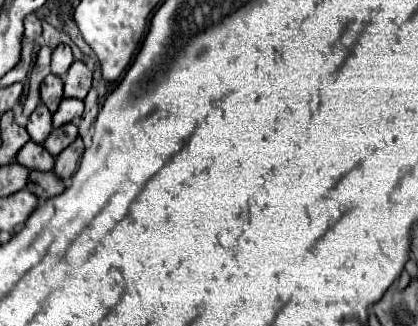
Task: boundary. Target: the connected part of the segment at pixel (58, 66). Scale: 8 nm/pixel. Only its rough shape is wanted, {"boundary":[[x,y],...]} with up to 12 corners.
{"boundary":[[60,44],[52,54],[52,74],[64,76],[72,66],[70,46]]}

